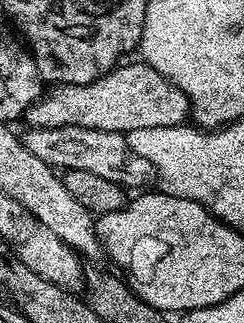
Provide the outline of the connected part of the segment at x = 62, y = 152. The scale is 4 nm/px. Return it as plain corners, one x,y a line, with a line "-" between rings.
60,126
59,128
30,128
27,136
21,137
21,142
40,162
47,164
55,170
88,170
91,174
97,174
99,178
108,178
108,182
121,184
127,190
142,190
154,176
154,167
148,161
135,156
130,151
129,139
121,132
108,132
104,130
88,130
82,126

